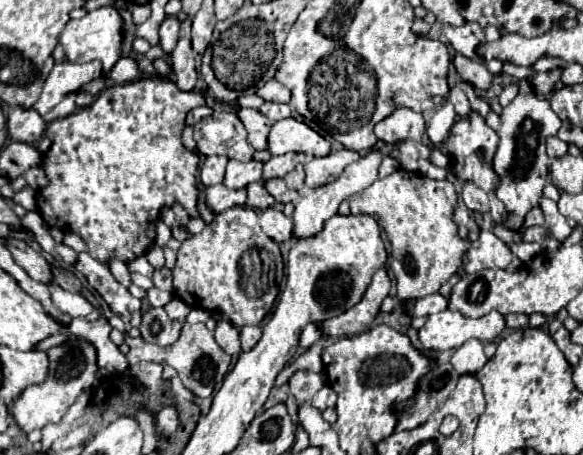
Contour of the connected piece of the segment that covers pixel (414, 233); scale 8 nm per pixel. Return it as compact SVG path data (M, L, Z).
M395 170L383 180L375 180L367 190L353 194L347 204L351 214L371 214L381 222L391 244L391 270L397 280L397 298L409 302L427 294L435 294L461 266L467 240L457 236L451 220L459 192L455 178L431 180L419 172Z

